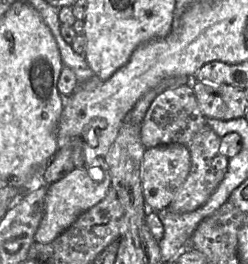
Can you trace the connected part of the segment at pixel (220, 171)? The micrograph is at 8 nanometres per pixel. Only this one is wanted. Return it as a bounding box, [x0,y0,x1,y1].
[169,124,229,213]

